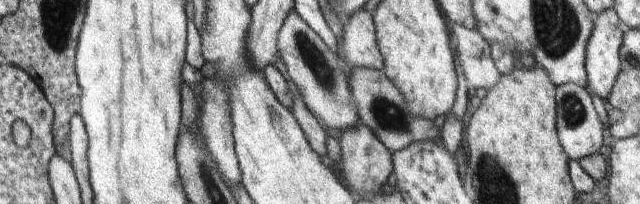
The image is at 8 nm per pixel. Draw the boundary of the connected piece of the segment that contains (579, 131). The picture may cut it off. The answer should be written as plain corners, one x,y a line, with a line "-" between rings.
560,85
554,89
554,101
556,101
556,135
558,135
558,143
564,151
564,155
572,161
580,161
586,155
592,153
600,153
602,147
602,131
604,125
600,123
594,107
592,107
592,99
588,95
586,89
576,87
576,85

